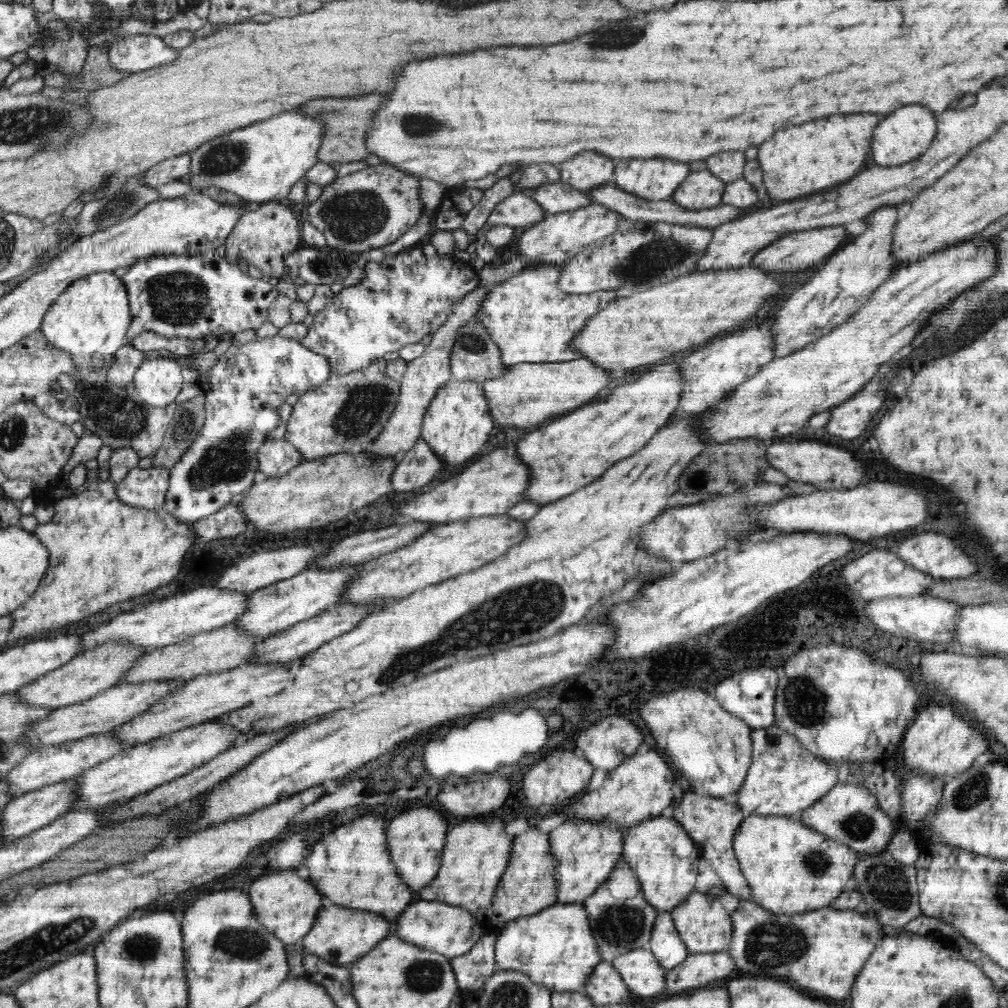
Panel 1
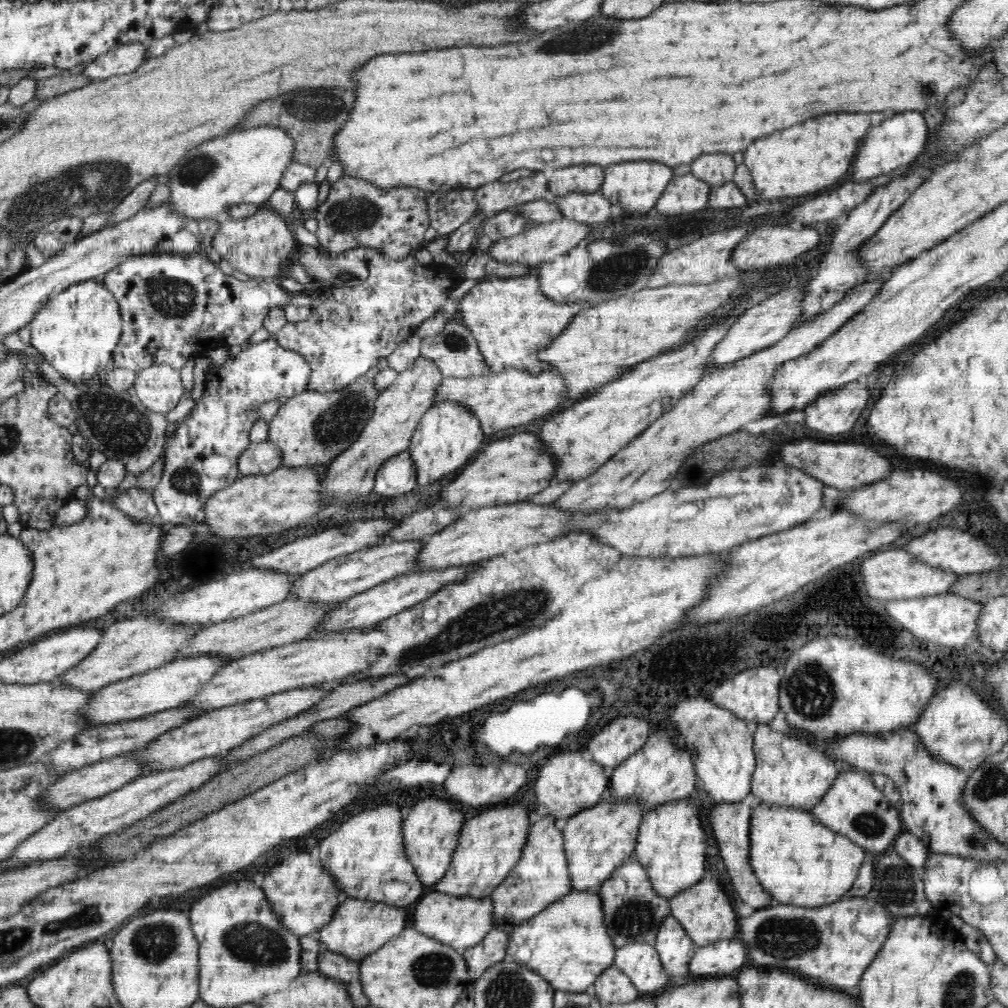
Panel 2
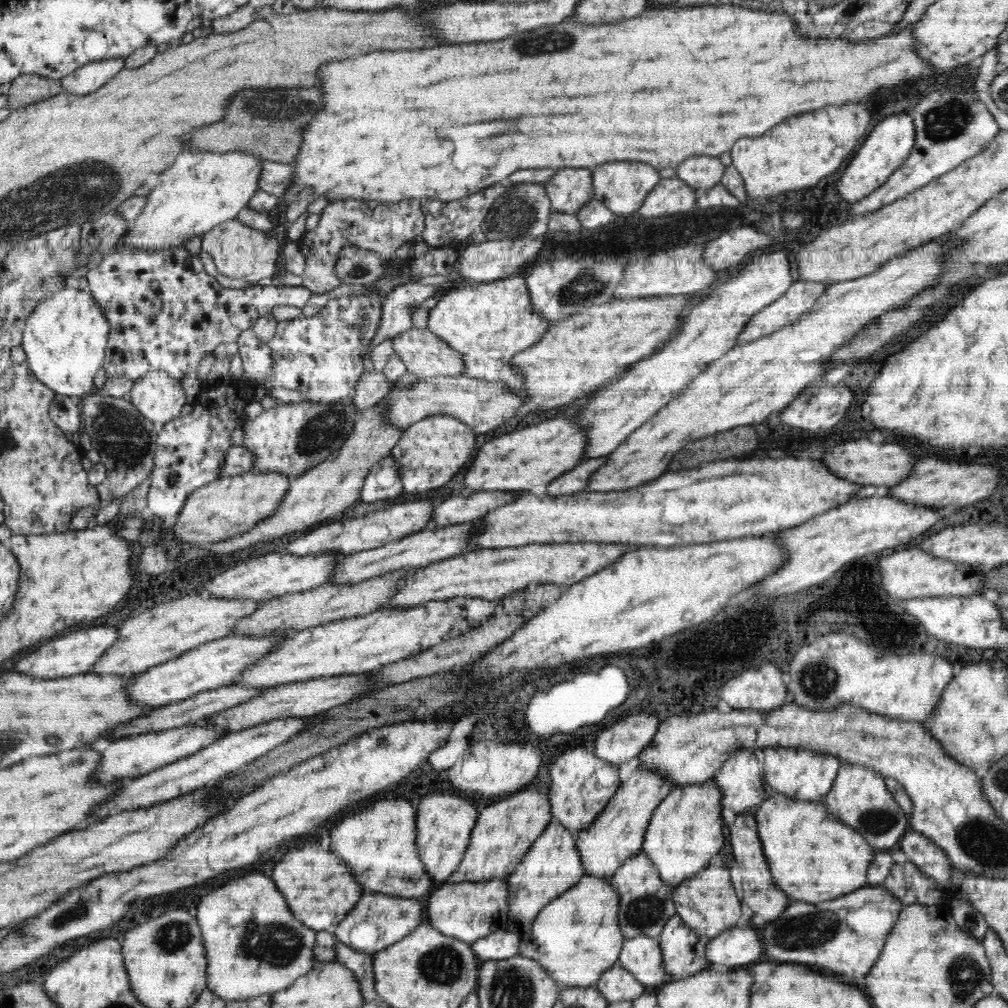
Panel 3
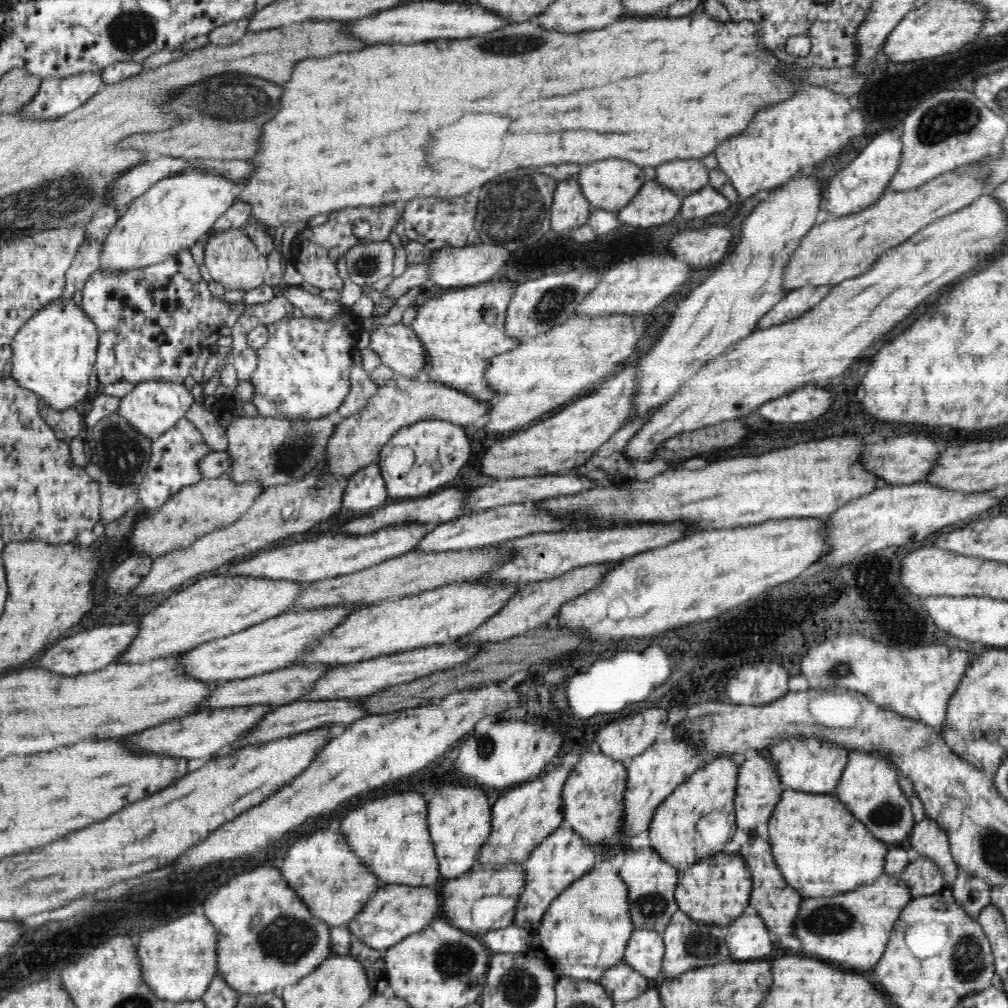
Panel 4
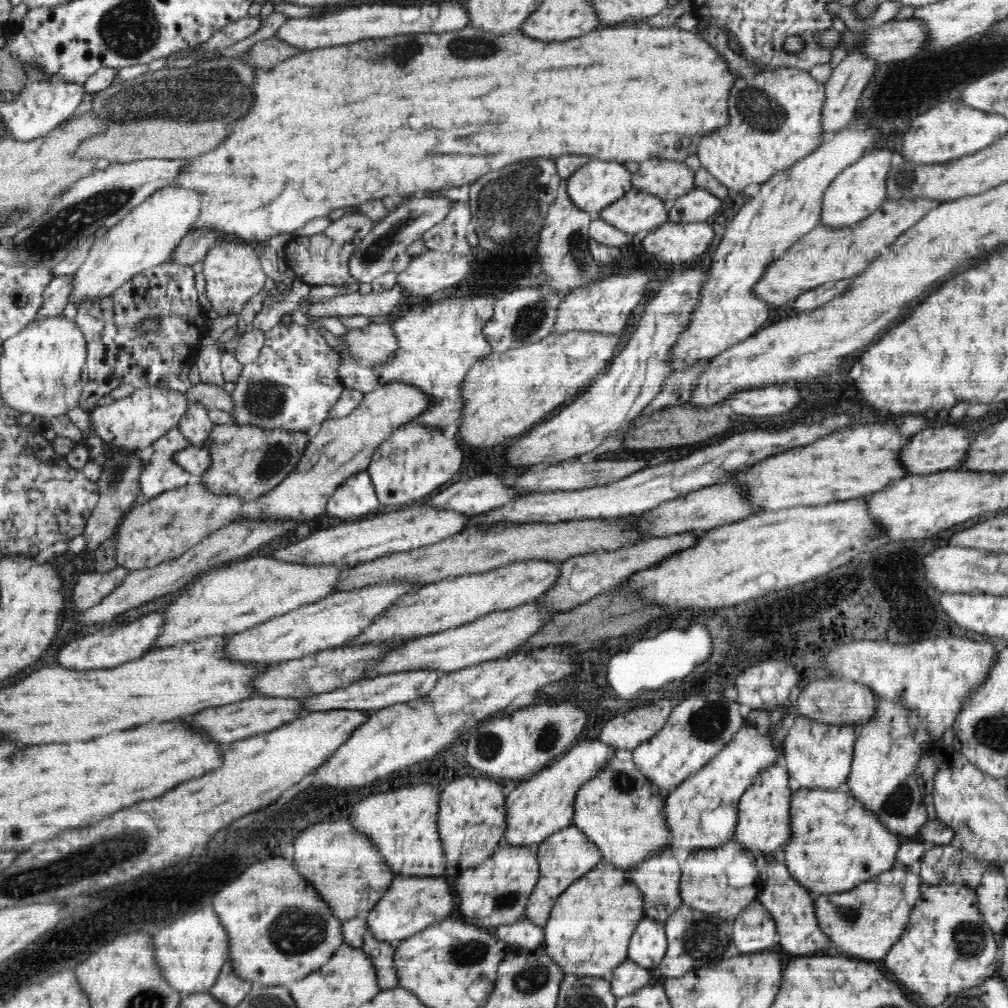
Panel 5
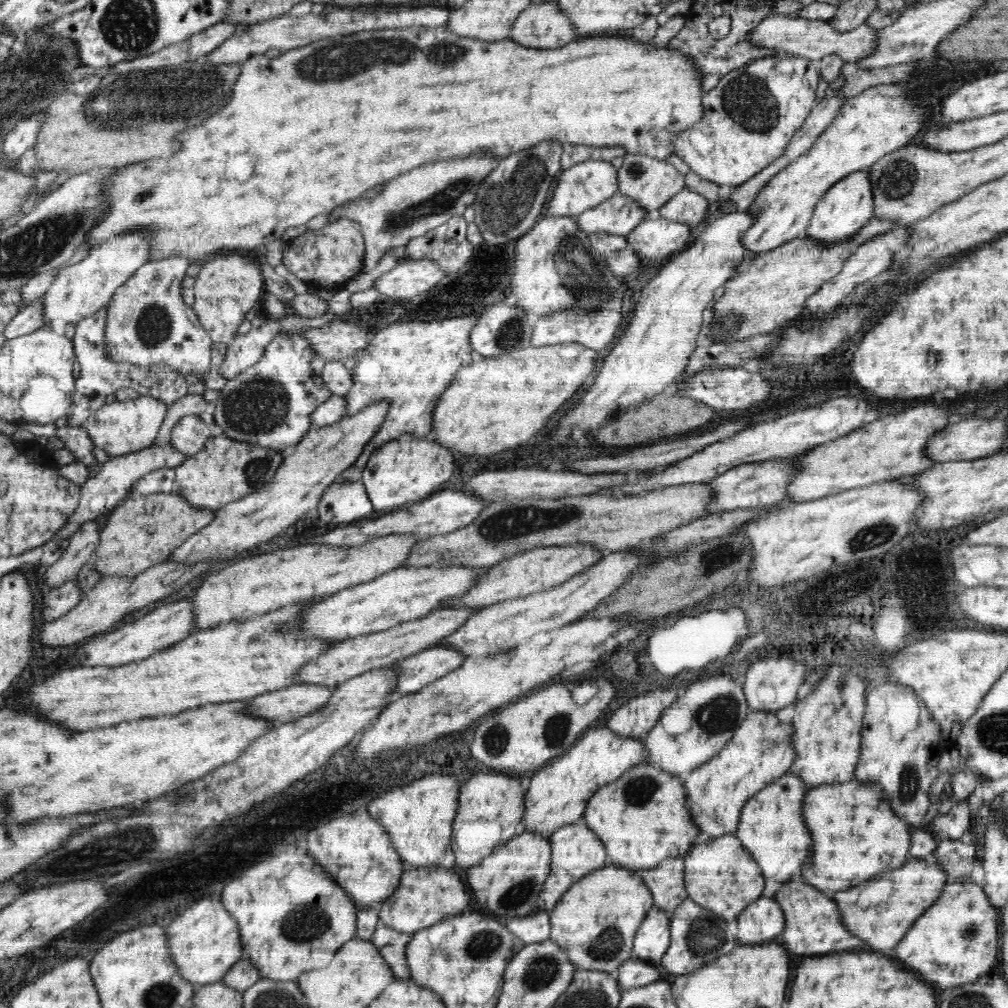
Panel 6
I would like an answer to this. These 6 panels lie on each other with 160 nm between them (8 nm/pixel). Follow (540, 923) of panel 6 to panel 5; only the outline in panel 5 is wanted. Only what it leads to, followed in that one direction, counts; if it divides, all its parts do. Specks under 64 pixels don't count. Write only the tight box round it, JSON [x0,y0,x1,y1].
[494,917,544,951]

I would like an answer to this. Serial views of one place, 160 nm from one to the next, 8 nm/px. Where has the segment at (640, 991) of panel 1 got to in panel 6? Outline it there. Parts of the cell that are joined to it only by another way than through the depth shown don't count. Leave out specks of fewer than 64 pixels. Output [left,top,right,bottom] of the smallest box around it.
[633,906,670,964]

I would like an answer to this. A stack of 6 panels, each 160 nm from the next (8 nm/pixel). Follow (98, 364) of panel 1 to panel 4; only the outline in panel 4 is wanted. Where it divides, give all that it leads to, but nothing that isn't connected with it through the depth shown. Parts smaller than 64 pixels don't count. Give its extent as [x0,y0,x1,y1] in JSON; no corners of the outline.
[11,298,98,410]

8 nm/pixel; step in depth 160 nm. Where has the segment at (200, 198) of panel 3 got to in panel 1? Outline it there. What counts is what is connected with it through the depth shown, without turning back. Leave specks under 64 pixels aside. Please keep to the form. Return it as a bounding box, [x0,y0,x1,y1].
[190,112,323,202]

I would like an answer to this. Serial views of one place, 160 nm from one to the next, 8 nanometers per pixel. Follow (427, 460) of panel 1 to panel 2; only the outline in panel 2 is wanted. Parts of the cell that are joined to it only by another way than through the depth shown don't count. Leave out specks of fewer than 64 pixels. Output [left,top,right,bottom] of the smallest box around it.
[373,450,418,498]

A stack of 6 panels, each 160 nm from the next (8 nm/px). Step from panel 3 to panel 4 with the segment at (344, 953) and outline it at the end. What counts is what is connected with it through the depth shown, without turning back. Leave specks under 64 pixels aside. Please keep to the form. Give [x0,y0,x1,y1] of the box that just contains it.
[350,936,389,995]

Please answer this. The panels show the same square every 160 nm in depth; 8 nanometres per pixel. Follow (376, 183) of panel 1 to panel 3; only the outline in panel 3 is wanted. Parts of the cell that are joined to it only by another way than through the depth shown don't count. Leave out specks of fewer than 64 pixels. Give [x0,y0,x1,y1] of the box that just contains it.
[297,198,424,293]

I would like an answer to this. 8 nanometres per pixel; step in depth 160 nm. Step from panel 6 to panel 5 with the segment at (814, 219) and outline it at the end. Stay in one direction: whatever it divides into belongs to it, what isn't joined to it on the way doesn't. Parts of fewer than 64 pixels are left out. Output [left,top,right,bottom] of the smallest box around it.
[820,149,896,228]

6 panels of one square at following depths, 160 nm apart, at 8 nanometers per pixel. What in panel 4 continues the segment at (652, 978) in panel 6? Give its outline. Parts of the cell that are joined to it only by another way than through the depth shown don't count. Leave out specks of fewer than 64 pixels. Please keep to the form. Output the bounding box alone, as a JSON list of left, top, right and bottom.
[598,962,649,1002]

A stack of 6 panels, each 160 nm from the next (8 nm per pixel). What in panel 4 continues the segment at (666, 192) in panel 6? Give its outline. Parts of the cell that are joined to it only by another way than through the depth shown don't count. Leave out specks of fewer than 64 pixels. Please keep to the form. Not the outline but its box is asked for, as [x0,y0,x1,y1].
[654,159,709,198]

